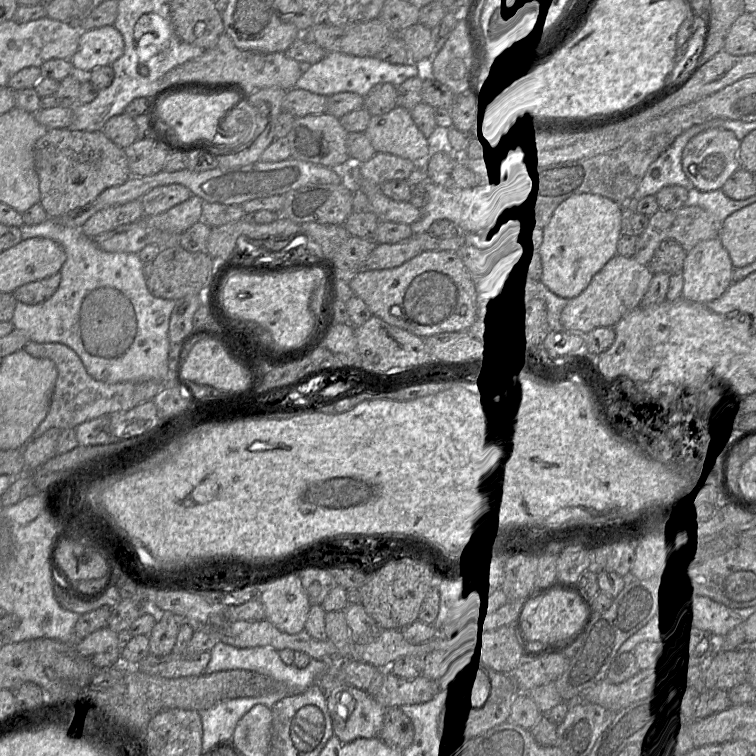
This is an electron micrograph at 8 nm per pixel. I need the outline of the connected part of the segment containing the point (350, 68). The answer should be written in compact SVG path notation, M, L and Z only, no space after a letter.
M330 51L322 60L311 64L311 67L302 73L295 87L326 97L343 92L353 92L365 97L377 84L388 82L397 87L408 78L422 73L423 67L418 63L402 65L388 62L378 56L357 56Z

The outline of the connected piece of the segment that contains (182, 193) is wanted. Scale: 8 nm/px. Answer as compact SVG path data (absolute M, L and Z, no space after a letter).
M169 184L151 189L140 200L144 216L153 216L168 211L191 196L191 191L184 185Z

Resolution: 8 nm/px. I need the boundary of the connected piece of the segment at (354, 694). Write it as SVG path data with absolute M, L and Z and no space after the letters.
M344 685L328 693L334 734L343 742L379 736L386 708L365 690Z

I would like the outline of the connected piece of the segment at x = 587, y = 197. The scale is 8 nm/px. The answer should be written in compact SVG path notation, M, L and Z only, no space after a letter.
M582 193L573 195L555 209L542 236L540 252L541 288L567 300L580 295L596 273L614 257L623 234L623 207L607 197Z

